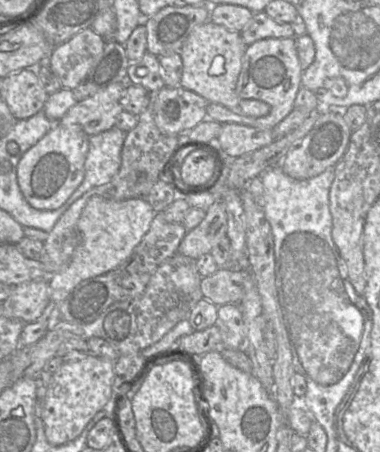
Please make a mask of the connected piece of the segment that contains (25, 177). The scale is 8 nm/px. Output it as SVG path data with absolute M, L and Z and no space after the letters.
M54 124L43 138L23 154L17 166L17 181L32 207L38 210L56 210L82 183L89 137L81 127Z

